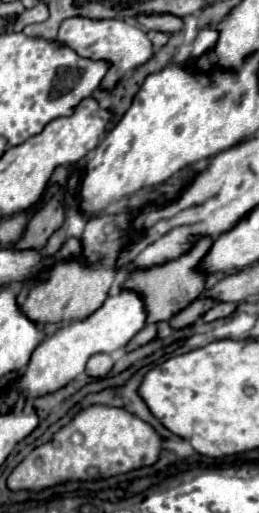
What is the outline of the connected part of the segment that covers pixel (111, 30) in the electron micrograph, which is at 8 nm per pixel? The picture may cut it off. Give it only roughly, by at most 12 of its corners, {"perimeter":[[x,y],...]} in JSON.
{"perimeter":[[68,18],[58,42],[106,60],[100,90],[152,56],[150,38],[124,20]]}

